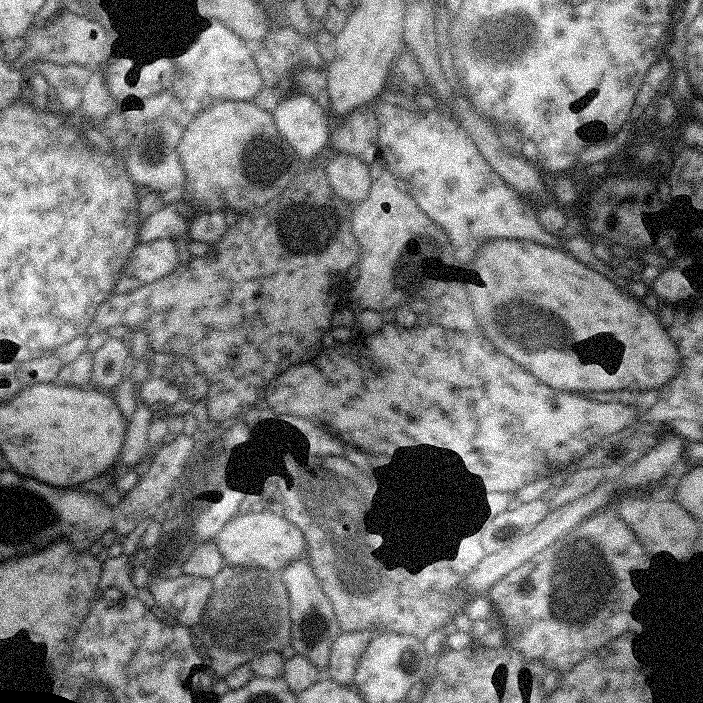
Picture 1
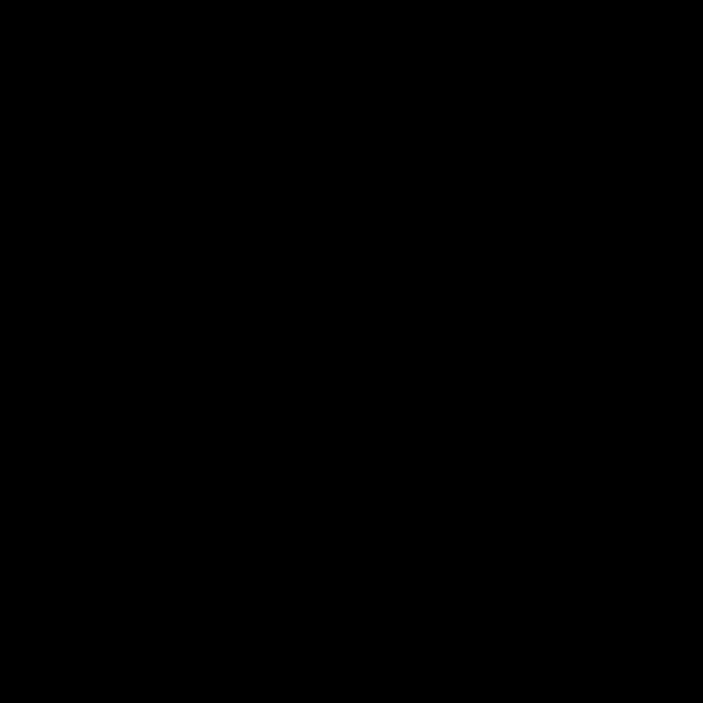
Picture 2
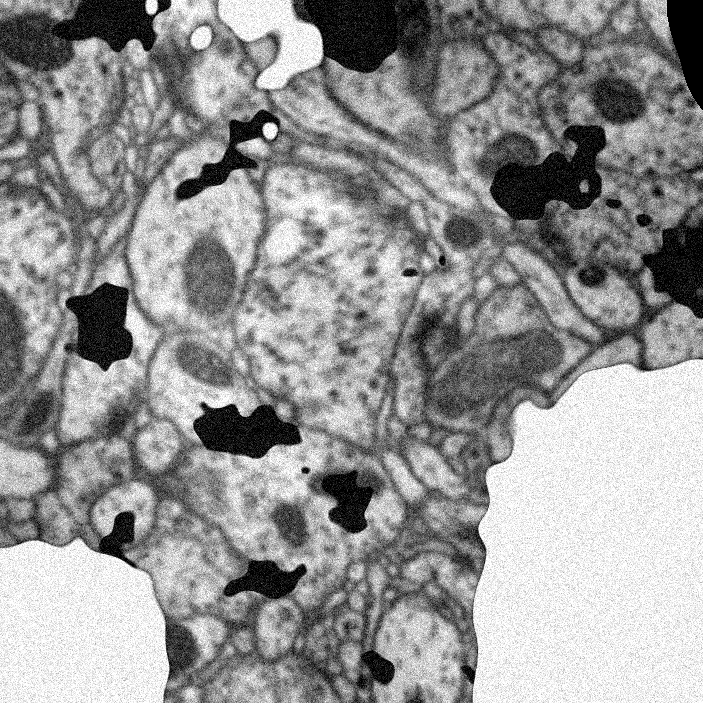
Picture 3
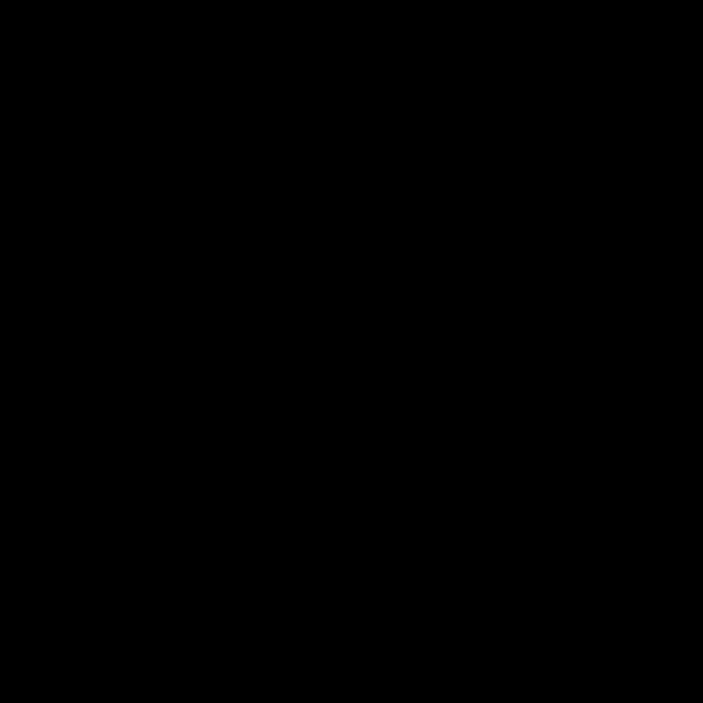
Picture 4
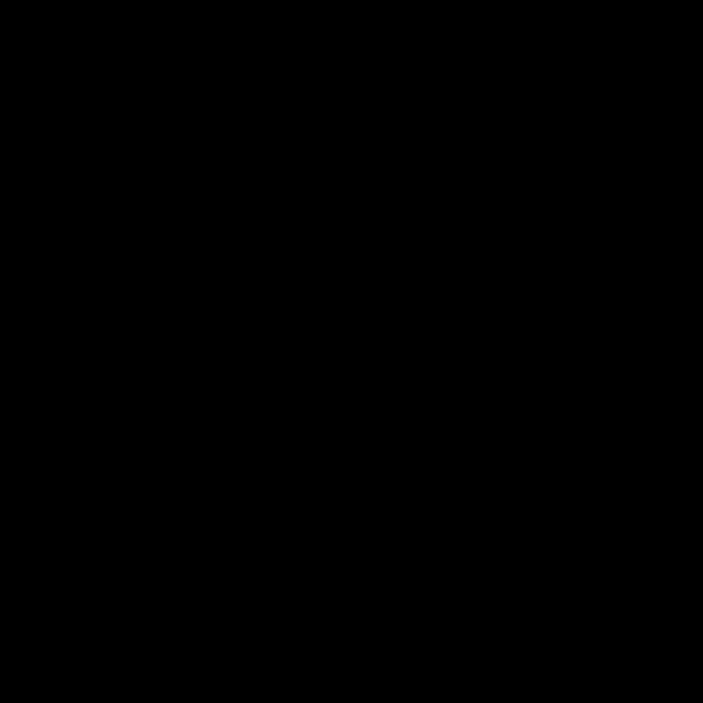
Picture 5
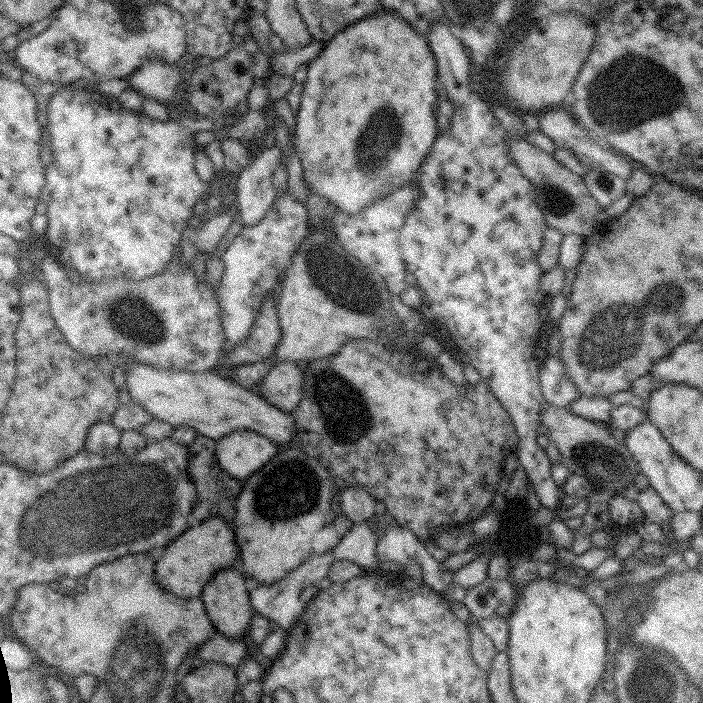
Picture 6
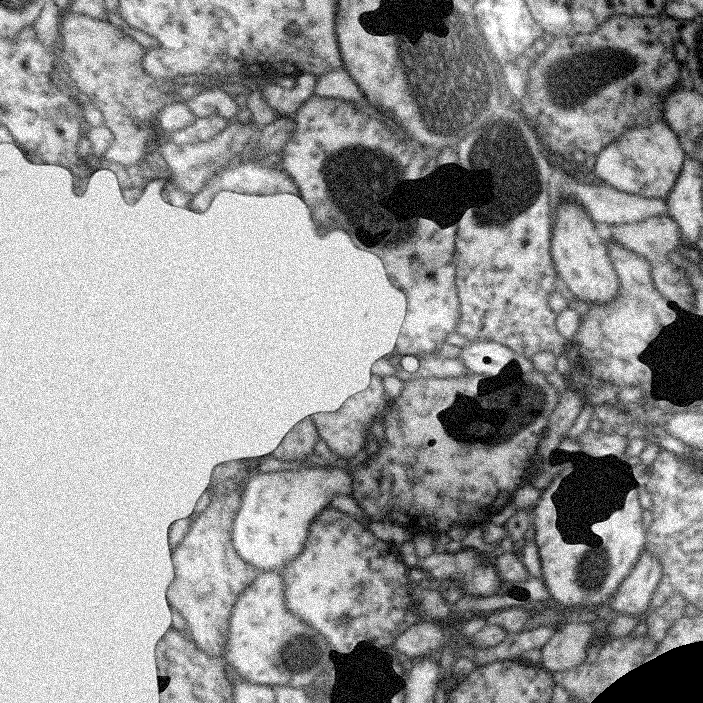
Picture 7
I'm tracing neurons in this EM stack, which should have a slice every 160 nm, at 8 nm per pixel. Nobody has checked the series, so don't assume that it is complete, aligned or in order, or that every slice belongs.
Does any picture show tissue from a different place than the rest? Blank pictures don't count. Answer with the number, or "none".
none

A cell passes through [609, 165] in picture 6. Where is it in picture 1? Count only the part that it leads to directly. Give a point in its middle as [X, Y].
[578, 484]

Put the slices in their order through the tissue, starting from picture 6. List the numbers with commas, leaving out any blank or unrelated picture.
6, 1, 3, 7

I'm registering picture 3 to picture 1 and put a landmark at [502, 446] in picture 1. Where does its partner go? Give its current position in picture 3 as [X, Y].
[350, 269]

